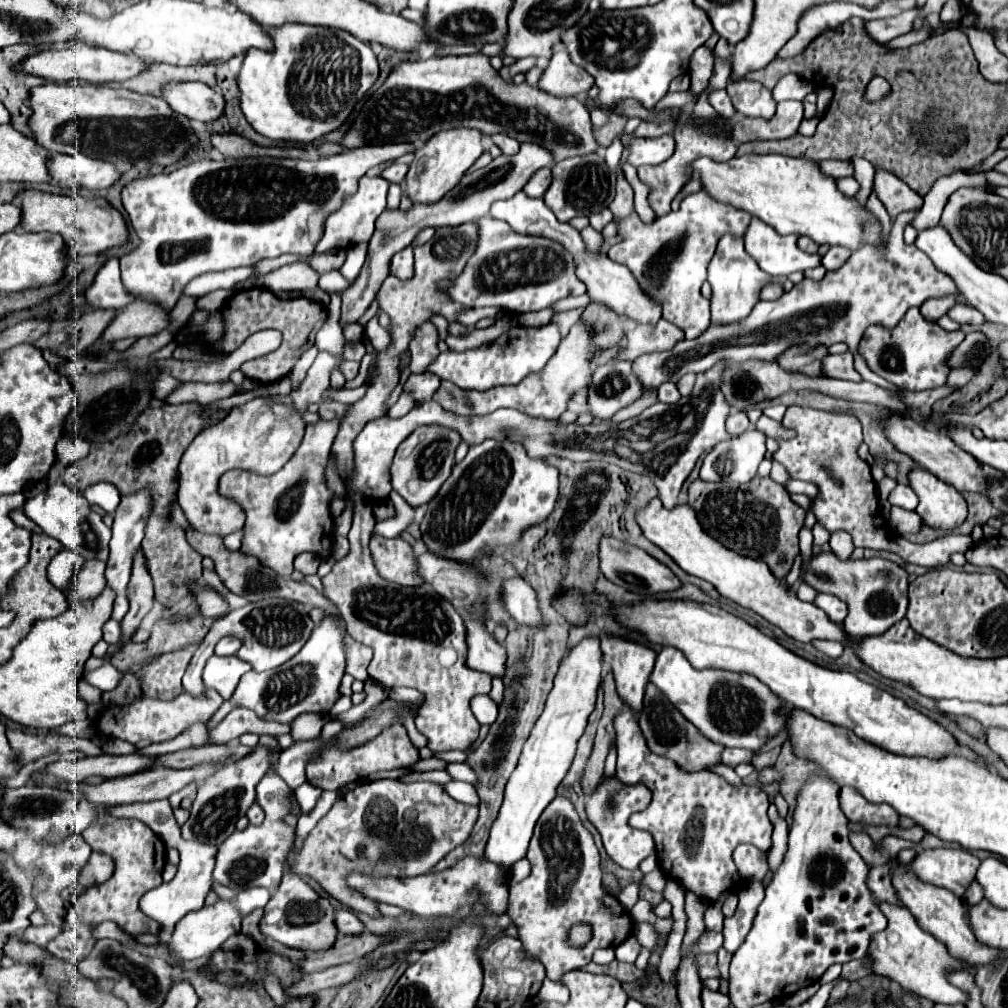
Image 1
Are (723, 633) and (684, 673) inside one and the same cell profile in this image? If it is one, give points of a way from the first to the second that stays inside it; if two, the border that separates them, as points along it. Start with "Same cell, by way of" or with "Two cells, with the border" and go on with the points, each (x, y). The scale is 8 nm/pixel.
Two cells, with the border (663, 646), (673, 646), (680, 649), (689, 660), (689, 663), (698, 670), (729, 670), (755, 676), (761, 683), (764, 683), (771, 689), (775, 695)

